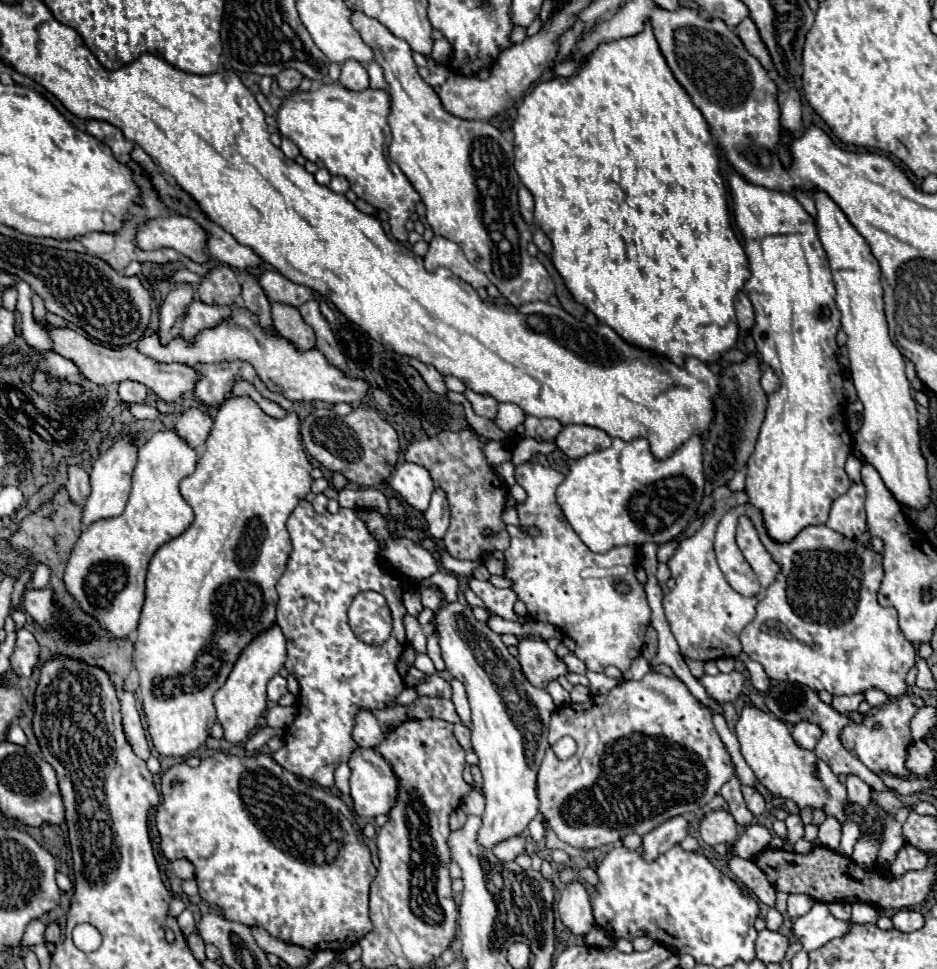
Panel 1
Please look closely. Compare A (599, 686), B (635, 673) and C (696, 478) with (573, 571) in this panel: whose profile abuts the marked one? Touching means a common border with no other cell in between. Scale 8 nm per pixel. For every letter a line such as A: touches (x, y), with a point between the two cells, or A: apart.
A: touches (595, 671)
B: touches (630, 663)
C: touches (576, 533)

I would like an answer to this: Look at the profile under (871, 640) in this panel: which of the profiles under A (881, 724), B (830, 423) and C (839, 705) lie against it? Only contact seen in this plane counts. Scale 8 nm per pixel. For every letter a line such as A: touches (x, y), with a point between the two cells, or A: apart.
A: touches (899, 696)
B: touches (767, 532)
C: touches (848, 694)

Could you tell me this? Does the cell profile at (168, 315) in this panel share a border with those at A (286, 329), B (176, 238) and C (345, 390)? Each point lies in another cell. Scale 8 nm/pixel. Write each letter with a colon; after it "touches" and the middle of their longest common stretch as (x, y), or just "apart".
A: apart
B: apart
C: touches (168, 343)

